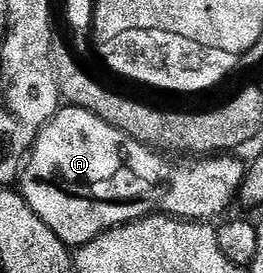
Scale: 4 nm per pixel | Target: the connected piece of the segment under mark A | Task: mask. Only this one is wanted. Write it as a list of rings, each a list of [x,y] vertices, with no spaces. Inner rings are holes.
[[[62,106],[45,123],[43,130],[37,133],[37,140],[33,143],[33,150],[29,153],[24,169],[19,177],[19,191],[31,206],[31,210],[35,210],[35,214],[39,214],[39,218],[43,218],[43,222],[47,222],[47,226],[51,226],[53,233],[70,249],[76,250],[84,246],[87,242],[99,238],[99,234],[103,234],[107,230],[141,220],[145,216],[173,216],[176,220],[195,220],[198,222],[213,222],[216,221],[216,216],[222,215],[221,217],[224,217],[226,215],[224,212],[232,206],[233,200],[235,204],[235,201],[238,199],[241,183],[247,173],[246,161],[236,160],[233,156],[236,155],[213,154],[208,158],[185,158],[182,159],[185,160],[182,164],[176,164],[173,161],[176,159],[151,149],[145,144],[140,144],[138,140],[132,140],[127,134],[115,130],[115,126],[103,122],[103,118],[99,118],[82,108]]]

